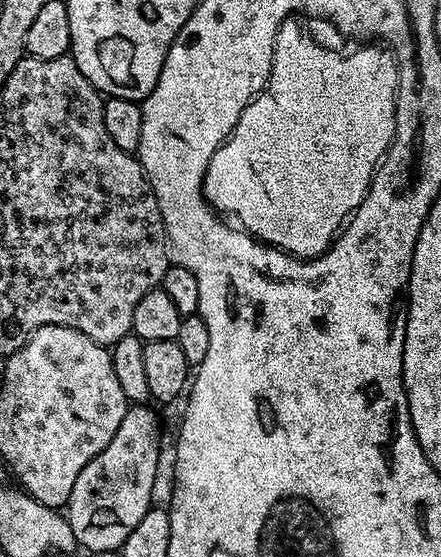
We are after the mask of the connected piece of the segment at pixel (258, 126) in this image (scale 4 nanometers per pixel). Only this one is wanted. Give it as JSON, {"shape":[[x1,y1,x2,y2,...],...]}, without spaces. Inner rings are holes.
{"shape":[[295,17,288,18,278,28,268,85,253,98,252,103,242,112,242,116,238,116,238,124,231,127,228,139,220,143,217,150,212,151,212,159,204,177,204,198,207,199,209,206,221,215,233,214,237,218,235,221,260,242,276,246,296,258,305,259,317,258,319,254,328,251,336,241,336,235,362,204,372,183,372,175,387,154,396,131,396,90,400,87,400,70,396,66,396,58,391,50,380,44,361,45,364,46,361,50,348,55,327,54,318,43,312,42,310,35,304,34,303,28,296,21]]}

